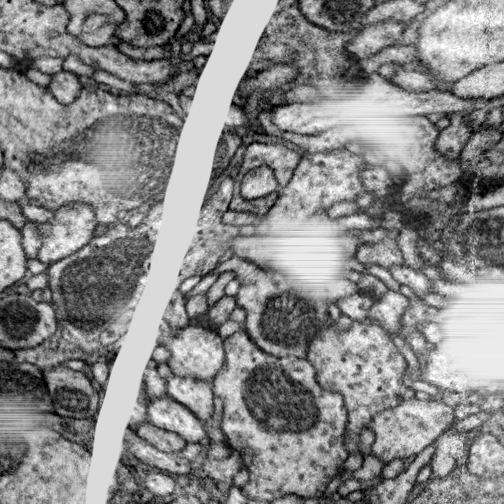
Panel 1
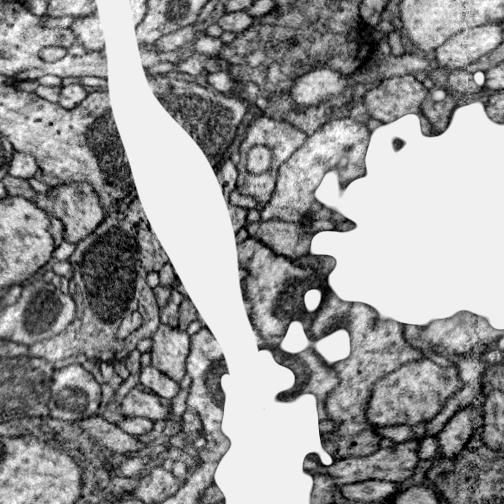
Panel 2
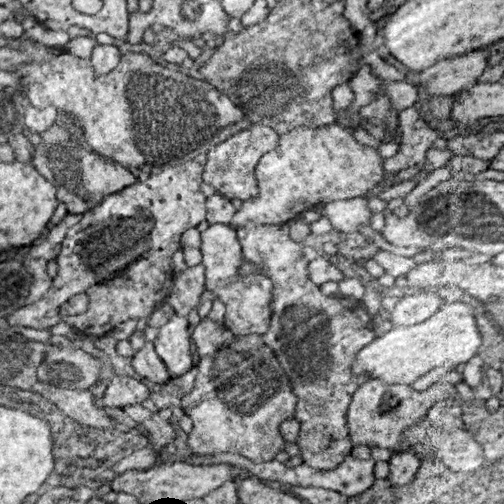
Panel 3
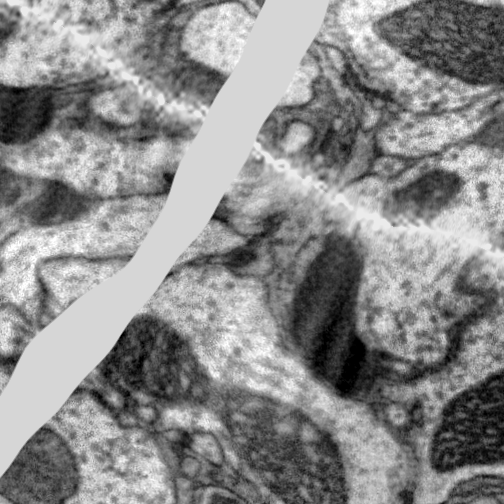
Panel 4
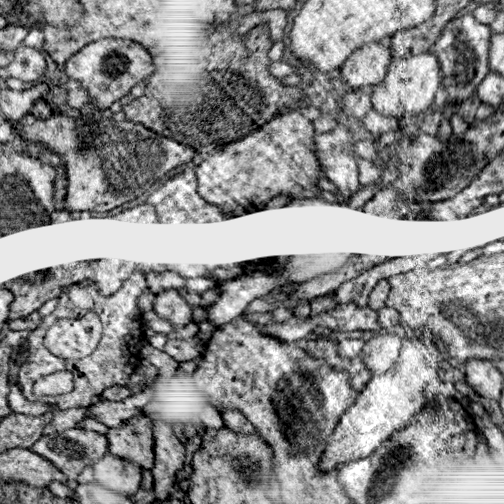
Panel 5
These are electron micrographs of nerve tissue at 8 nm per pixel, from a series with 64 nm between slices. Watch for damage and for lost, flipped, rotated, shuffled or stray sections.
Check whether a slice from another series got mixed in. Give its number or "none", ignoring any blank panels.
4

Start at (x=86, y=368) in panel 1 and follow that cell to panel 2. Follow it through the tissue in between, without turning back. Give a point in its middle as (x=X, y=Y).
(x=77, y=359)

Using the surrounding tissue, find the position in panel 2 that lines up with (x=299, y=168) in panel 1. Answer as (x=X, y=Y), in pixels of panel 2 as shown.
(x=304, y=145)

